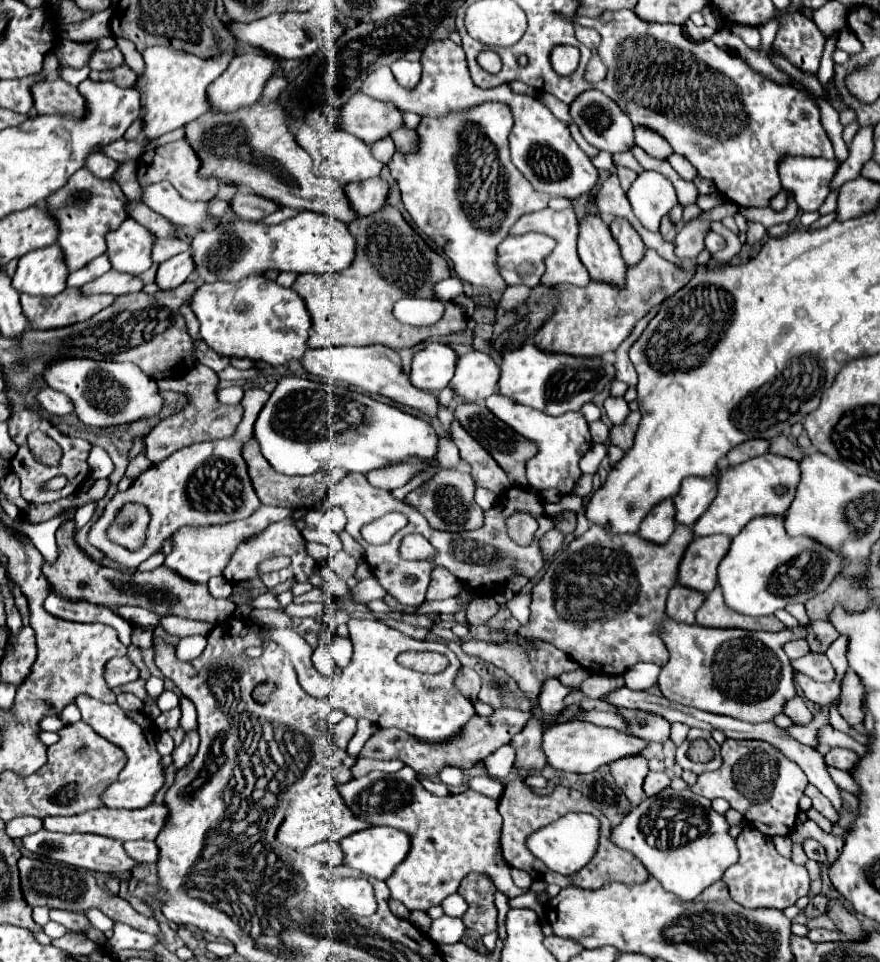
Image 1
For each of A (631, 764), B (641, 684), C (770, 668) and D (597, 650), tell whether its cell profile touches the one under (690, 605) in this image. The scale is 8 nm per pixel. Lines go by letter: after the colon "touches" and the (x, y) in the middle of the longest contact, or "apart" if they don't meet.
A: apart
B: apart
C: touches (680, 622)
D: touches (666, 600)

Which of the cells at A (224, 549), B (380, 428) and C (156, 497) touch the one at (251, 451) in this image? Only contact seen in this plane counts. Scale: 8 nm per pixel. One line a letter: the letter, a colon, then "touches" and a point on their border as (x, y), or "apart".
A: touches (278, 506)
B: touches (272, 465)
C: touches (249, 473)

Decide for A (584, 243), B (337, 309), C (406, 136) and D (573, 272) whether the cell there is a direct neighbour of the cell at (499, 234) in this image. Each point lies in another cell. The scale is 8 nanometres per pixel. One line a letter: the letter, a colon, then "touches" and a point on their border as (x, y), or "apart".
A: apart
B: touches (460, 308)
C: touches (414, 150)
D: touches (525, 214)

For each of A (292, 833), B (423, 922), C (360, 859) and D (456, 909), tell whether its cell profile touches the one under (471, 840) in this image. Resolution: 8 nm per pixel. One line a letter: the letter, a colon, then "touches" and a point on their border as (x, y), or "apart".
A: touches (350, 809)
B: touches (418, 909)
C: touches (402, 832)
D: touches (447, 896)

